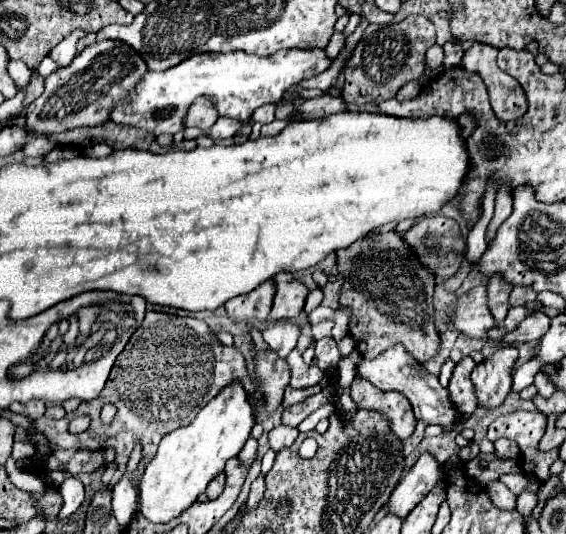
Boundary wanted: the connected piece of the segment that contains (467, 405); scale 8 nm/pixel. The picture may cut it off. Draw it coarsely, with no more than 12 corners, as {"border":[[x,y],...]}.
{"border":[[463,358],[449,380],[449,400],[457,422],[443,426],[451,432],[477,408],[471,382],[473,358]]}

